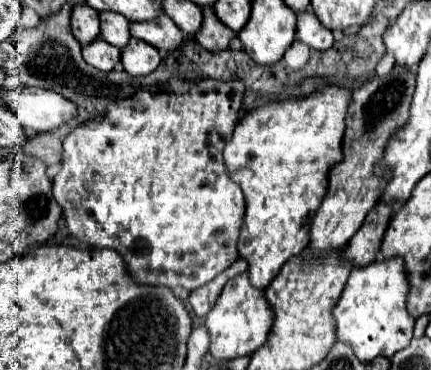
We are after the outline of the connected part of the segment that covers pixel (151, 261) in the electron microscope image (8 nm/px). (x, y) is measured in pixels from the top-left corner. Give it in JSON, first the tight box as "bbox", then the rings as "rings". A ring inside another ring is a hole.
{"bbox":[52,79,244,291],"rings":[[[172,79],[170,87],[174,89],[172,93],[158,93],[150,95],[150,91],[140,91],[138,95],[116,101],[112,107],[108,107],[108,115],[104,121],[90,121],[84,125],[78,125],[64,141],[64,151],[62,151],[62,169],[54,177],[52,187],[54,187],[54,199],[62,207],[64,219],[68,233],[86,243],[90,249],[102,249],[110,247],[122,255],[126,261],[128,277],[136,285],[154,285],[154,287],[184,287],[186,291],[194,291],[208,281],[212,281],[216,275],[226,271],[236,259],[236,243],[238,243],[238,233],[240,233],[240,223],[244,217],[244,195],[236,183],[232,183],[226,175],[224,159],[222,159],[222,149],[226,141],[232,137],[234,125],[238,121],[238,111],[242,109],[242,97],[244,97],[244,85],[240,81],[230,81],[230,83],[220,83],[220,81],[200,81],[200,83],[186,83],[180,79]]]}

